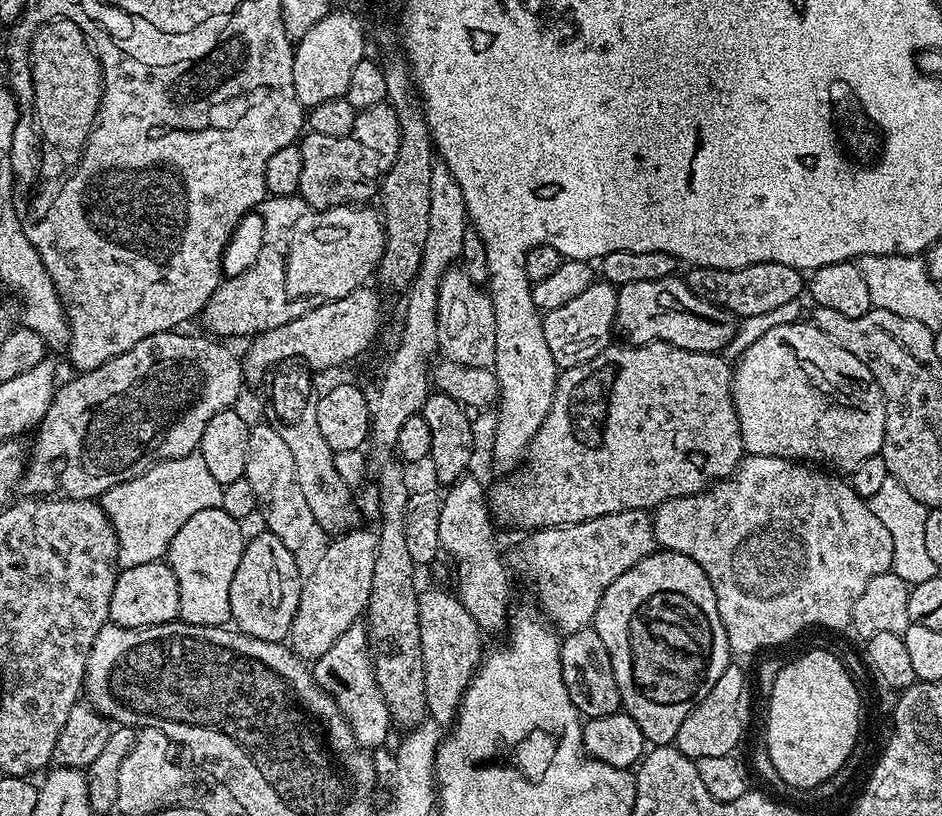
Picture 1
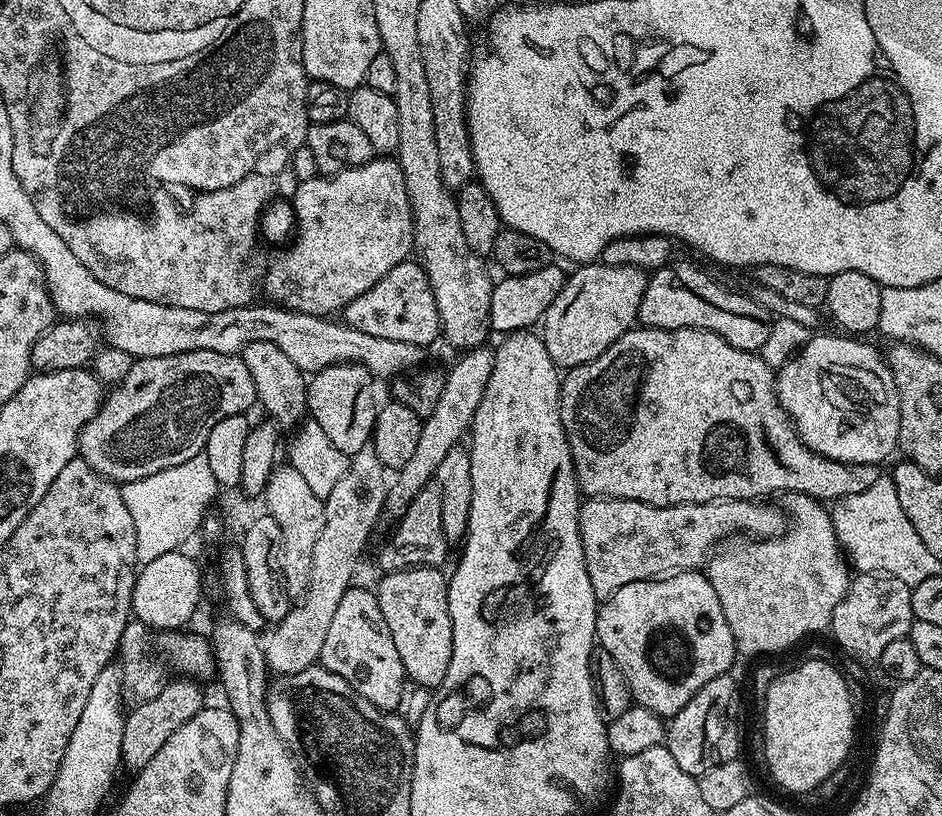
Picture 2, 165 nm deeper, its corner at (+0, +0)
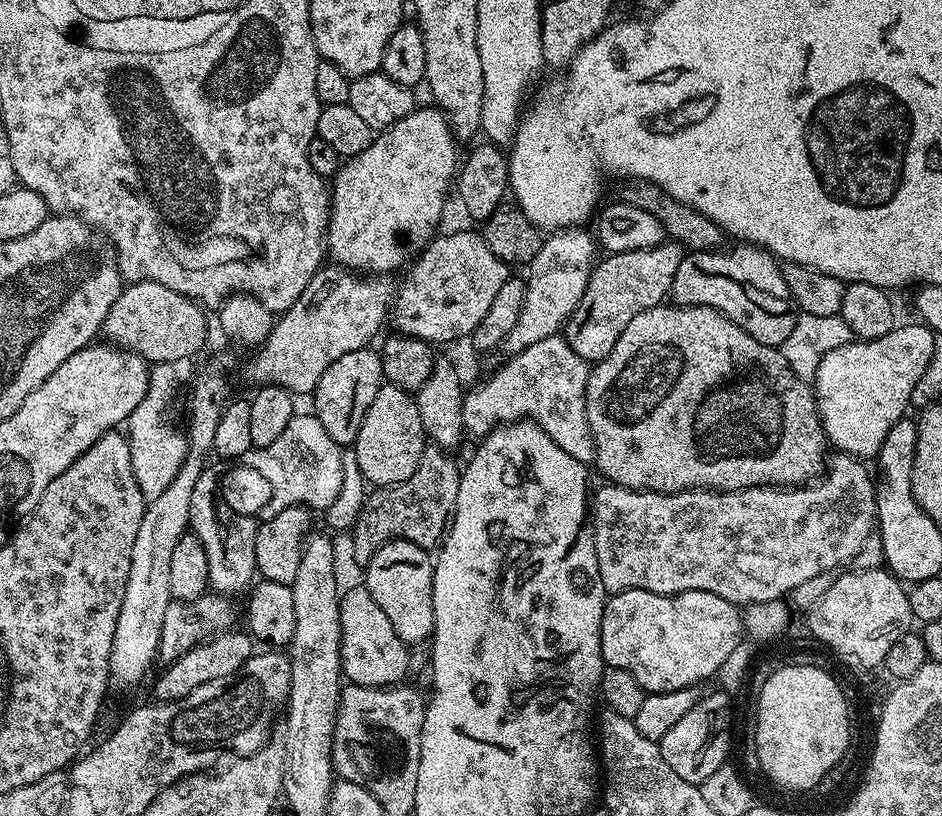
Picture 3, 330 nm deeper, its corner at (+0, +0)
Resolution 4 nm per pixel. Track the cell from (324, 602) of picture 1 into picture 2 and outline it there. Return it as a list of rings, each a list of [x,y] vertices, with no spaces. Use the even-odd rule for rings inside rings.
[[[481,346],[465,351],[464,356],[452,369],[447,369],[442,386],[442,398],[438,398],[438,406],[434,406],[434,414],[430,414],[420,425],[420,437],[410,462],[395,473],[388,485],[387,515],[398,518],[410,506],[410,502],[422,489],[429,487],[435,477],[442,458],[450,454],[452,448],[461,443],[460,440],[469,435],[472,419],[478,410],[478,402],[482,402],[482,394],[486,390],[486,382],[490,382],[490,370],[494,370],[495,351],[491,347]]]

